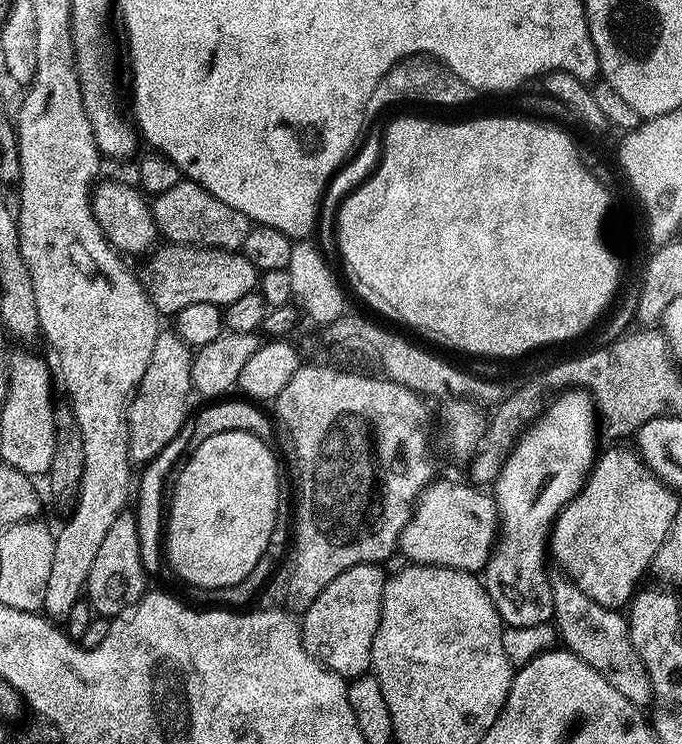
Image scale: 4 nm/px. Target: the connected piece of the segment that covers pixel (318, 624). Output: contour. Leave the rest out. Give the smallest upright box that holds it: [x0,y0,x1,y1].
[302,564,385,678]

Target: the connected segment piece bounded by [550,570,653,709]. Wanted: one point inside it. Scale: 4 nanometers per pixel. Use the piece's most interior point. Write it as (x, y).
(599, 635)

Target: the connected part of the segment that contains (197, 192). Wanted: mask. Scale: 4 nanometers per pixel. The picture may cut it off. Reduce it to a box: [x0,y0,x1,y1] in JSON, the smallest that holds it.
[150,178,250,252]

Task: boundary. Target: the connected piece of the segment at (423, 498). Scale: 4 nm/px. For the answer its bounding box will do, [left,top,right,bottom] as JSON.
[399,480,500,574]

